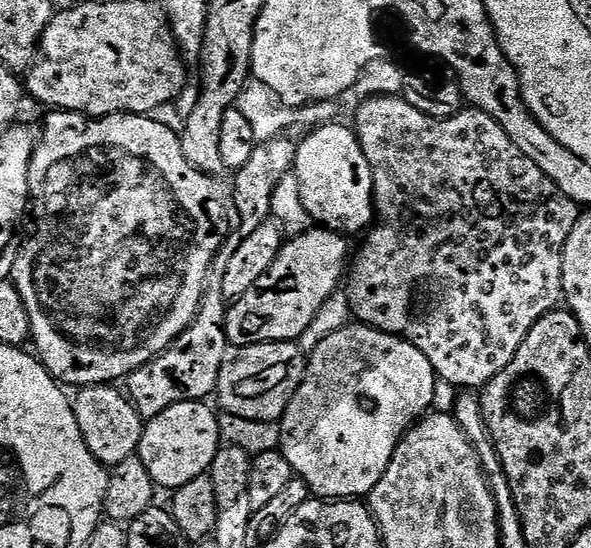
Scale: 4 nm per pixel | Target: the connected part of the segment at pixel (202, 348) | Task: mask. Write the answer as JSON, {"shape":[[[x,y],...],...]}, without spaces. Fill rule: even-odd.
{"shape":[[[207,279],[202,302],[194,313],[194,321],[190,327],[183,330],[165,352],[161,352],[156,359],[150,360],[126,377],[124,391],[135,410],[142,415],[143,421],[164,414],[168,406],[176,406],[189,400],[205,401],[217,393],[222,363],[228,355],[228,341],[223,327],[227,311],[221,279]]]}

